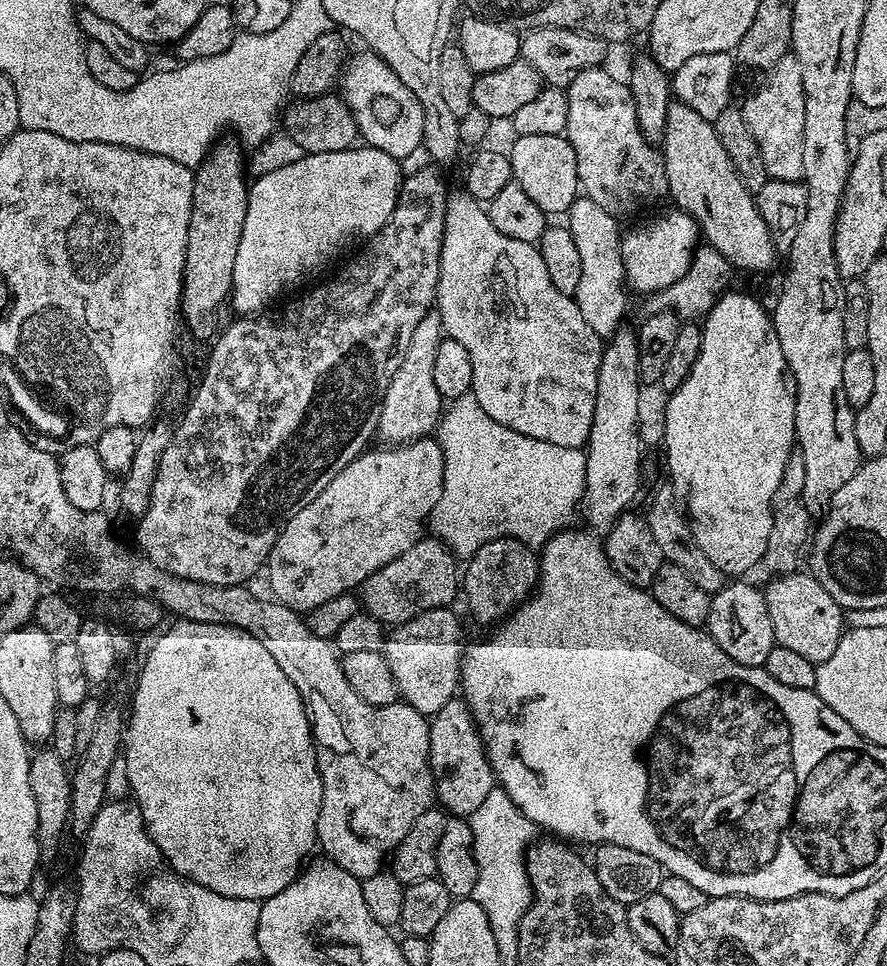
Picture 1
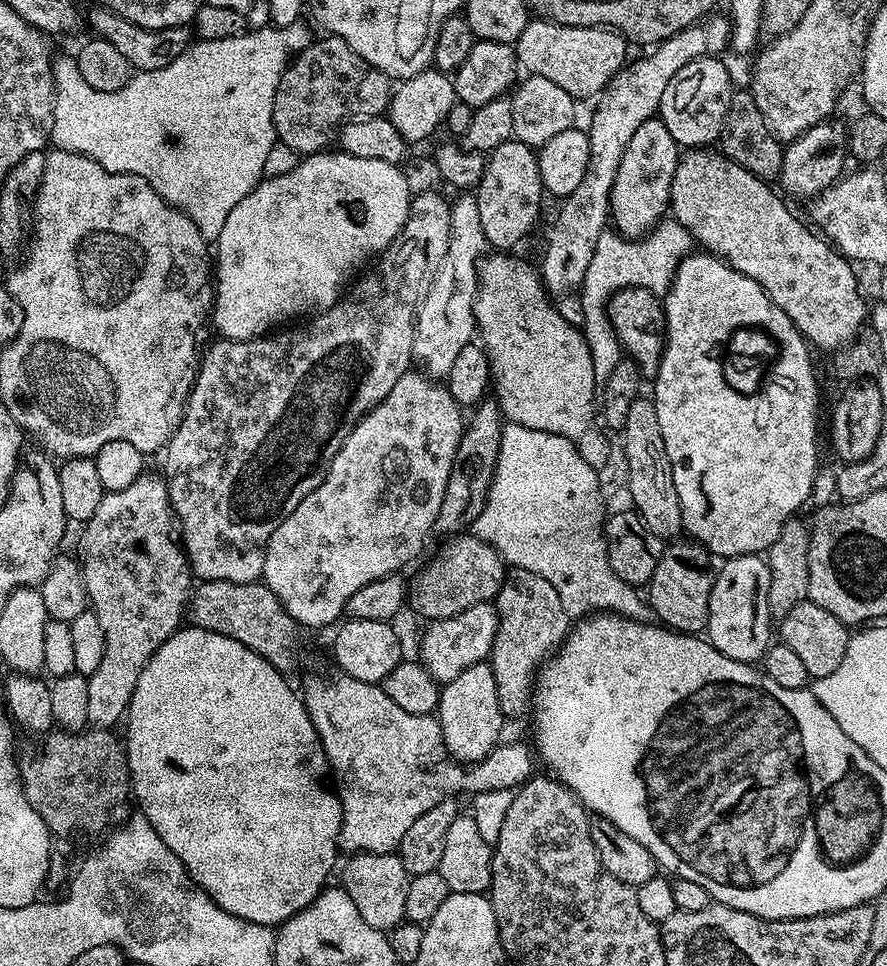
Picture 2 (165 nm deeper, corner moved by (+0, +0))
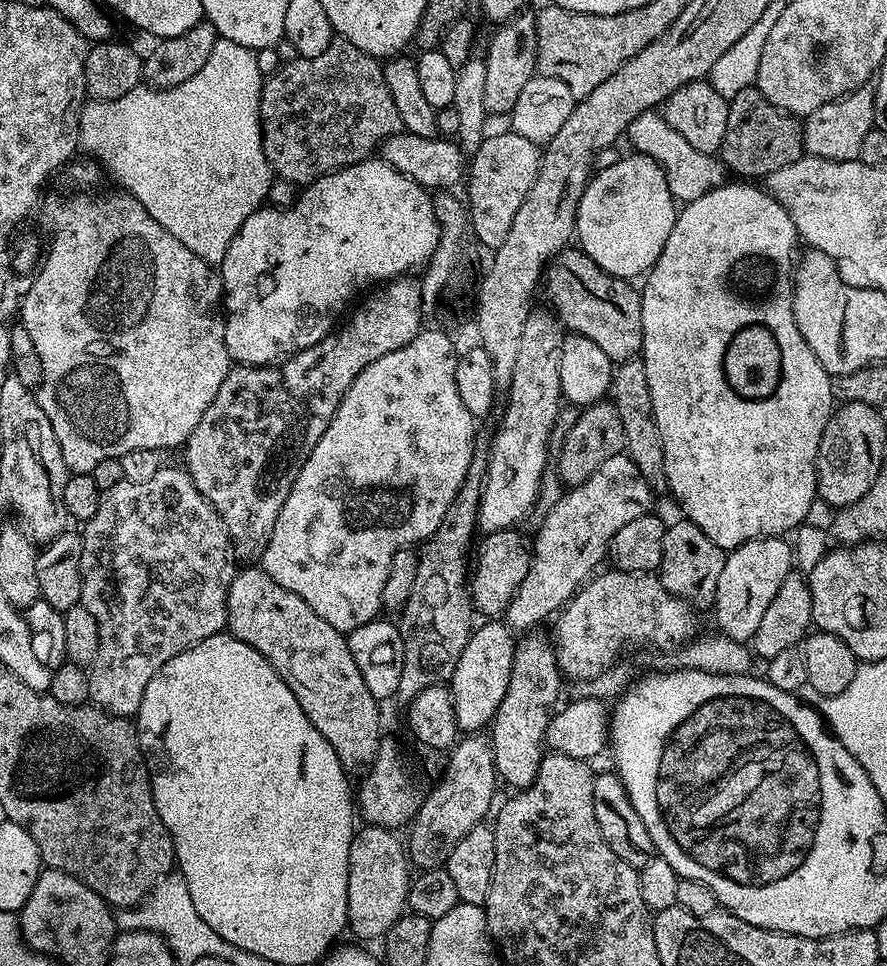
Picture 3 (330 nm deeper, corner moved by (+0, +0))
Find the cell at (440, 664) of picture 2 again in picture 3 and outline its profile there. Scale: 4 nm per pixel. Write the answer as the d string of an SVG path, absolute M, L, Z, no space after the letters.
M626 454L609 458L577 488L568 488L544 516L536 541L531 541L532 565L502 617L503 623L524 634L560 609L584 587L609 555L608 547L618 530L634 518L653 511L654 493L640 476L638 466Z

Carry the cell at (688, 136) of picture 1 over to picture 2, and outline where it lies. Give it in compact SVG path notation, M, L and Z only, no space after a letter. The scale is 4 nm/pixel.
M705 146L693 148L681 155L674 170L668 203L671 219L683 226L703 251L719 256L734 270L754 278L754 282L764 288L764 293L774 302L774 306L778 306L778 310L782 310L782 314L794 322L800 335L813 349L842 348L856 339L870 316L869 305L864 305L864 296L860 293L860 284L852 269L855 267L823 235L817 234L807 223L804 225L784 205L783 199L785 197L769 181L760 180L723 152Z

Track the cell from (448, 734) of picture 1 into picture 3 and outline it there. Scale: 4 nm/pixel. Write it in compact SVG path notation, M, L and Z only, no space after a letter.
M484 622L466 642L466 650L462 650L462 658L458 658L458 666L450 681L454 718L461 733L479 733L496 719L498 706L502 706L502 698L506 698L506 690L510 686L516 642L513 629L503 622Z

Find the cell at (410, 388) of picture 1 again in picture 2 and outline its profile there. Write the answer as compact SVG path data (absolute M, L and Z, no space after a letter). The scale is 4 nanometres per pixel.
M460 194L457 200L451 201L450 210L450 242L446 246L446 255L442 262L438 262L438 270L434 274L434 282L430 282L430 294L420 303L420 309L416 315L416 333L414 334L414 346L412 355L415 363L421 364L423 371L433 378L447 378L450 374L450 366L454 366L456 355L462 351L462 346L473 343L477 335L476 315L474 314L474 302L476 301L476 287L478 278L476 269L486 252L488 239L482 234L482 221L478 219L478 202L475 195Z

